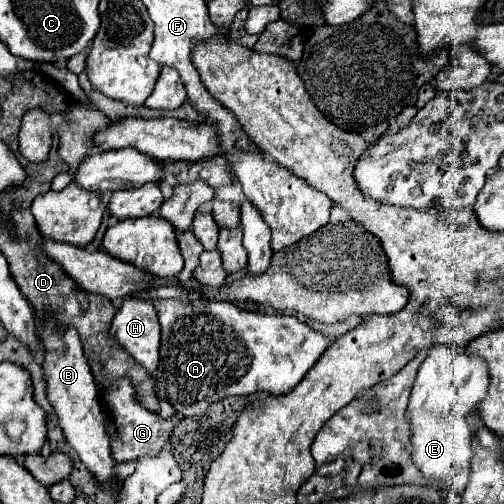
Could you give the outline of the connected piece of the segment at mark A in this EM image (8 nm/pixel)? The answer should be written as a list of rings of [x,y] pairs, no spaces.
[[[155,300],[161,322],[161,360],[153,372],[157,380],[157,396],[167,400],[183,416],[203,414],[213,402],[233,394],[253,394],[267,390],[271,394],[287,394],[301,382],[311,366],[321,358],[321,352],[331,344],[325,336],[313,332],[295,316],[279,312],[249,312],[233,302],[205,300]]]

